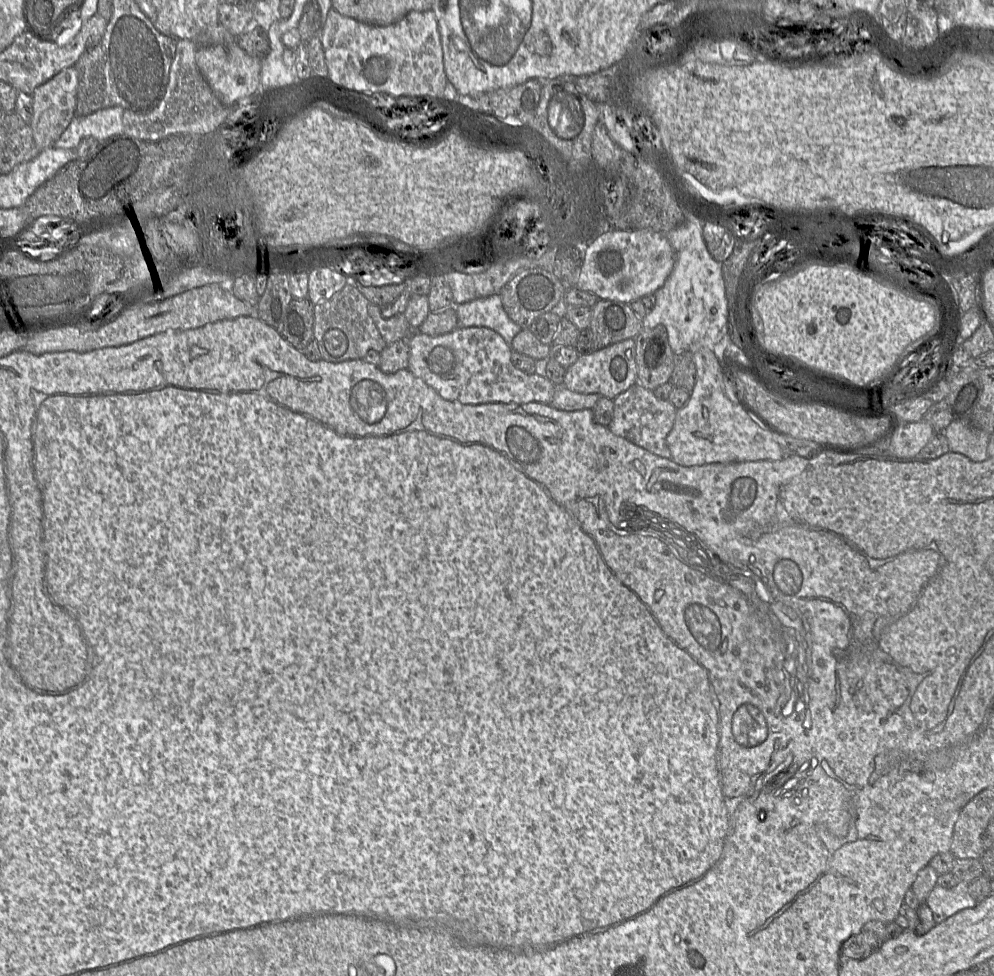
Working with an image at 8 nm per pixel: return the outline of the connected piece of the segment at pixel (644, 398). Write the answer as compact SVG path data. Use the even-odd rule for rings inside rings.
M635 383L613 399L612 420L607 426L615 435L658 456L671 459L666 437L671 431L677 409L669 400L657 399L653 391Z

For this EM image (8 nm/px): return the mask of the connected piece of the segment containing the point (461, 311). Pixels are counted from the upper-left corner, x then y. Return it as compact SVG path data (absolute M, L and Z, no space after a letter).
M499 294L454 304L453 307L457 313L457 328L490 328L500 334L509 346L515 335L522 330L508 317Z

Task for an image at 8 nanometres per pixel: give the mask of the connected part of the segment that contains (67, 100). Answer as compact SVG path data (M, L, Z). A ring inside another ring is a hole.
M75 66L63 69L38 86L32 96L33 115L30 127L39 150L52 147L76 116L79 74Z

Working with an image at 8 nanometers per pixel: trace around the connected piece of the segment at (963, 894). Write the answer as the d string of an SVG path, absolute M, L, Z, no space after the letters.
M960 881L953 888L936 885L925 903L930 907L936 924L967 908L973 908L977 901L969 893L969 883Z

